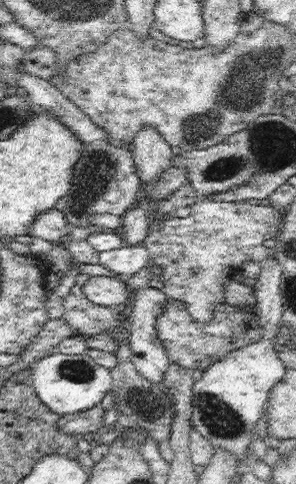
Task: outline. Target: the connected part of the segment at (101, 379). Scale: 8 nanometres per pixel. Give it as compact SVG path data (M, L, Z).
M55 351L33 364L32 383L36 395L49 410L59 416L91 410L99 406L107 393L112 392L110 371L89 358L89 355L65 355Z

